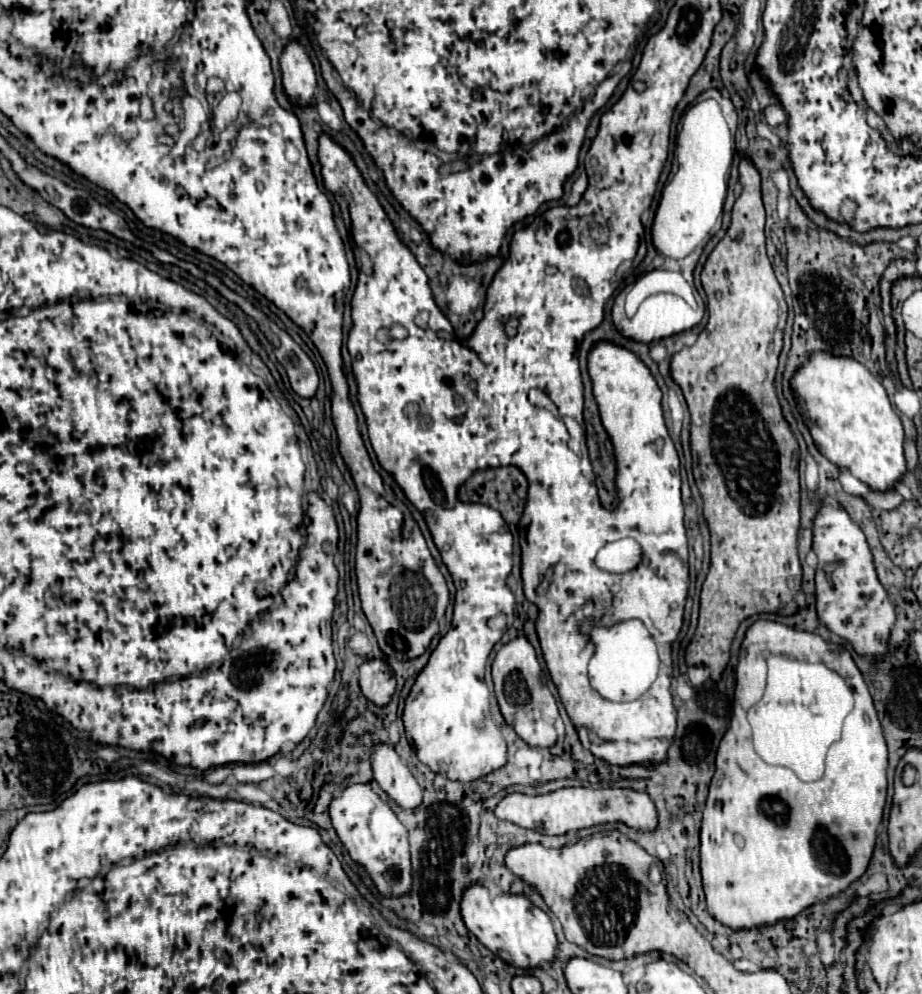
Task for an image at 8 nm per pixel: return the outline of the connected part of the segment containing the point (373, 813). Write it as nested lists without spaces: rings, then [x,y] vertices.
[[[368,784],[348,786],[342,796],[334,798],[330,804],[330,816],[338,838],[348,850],[350,858],[364,866],[372,878],[378,892],[386,898],[400,898],[410,894],[412,870],[410,870],[410,846],[406,828],[400,824],[396,814],[386,802],[374,794]]]

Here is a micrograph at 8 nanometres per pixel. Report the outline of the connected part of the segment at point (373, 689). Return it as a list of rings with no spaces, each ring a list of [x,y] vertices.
[[[366,660],[360,666],[362,694],[376,706],[386,706],[396,690],[396,678],[392,668],[384,660]]]

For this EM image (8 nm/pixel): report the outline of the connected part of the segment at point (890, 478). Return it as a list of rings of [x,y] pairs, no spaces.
[[[816,350],[806,358],[806,362],[794,372],[790,378],[790,386],[794,388],[796,394],[796,404],[798,410],[814,438],[816,448],[836,466],[844,466],[868,484],[872,490],[888,490],[896,484],[896,480],[902,478],[906,472],[906,460],[904,460],[904,430],[898,414],[894,412],[888,394],[884,386],[854,358],[842,358],[842,356],[832,356],[826,354],[824,350]]]

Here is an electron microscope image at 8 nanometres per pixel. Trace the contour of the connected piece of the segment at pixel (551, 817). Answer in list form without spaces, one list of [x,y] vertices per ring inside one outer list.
[[[560,788],[544,796],[524,796],[508,794],[494,810],[500,820],[512,822],[520,828],[530,828],[540,834],[564,834],[570,830],[592,828],[598,824],[622,822],[628,828],[652,832],[658,826],[658,812],[654,802],[646,792],[636,792],[630,788]]]

